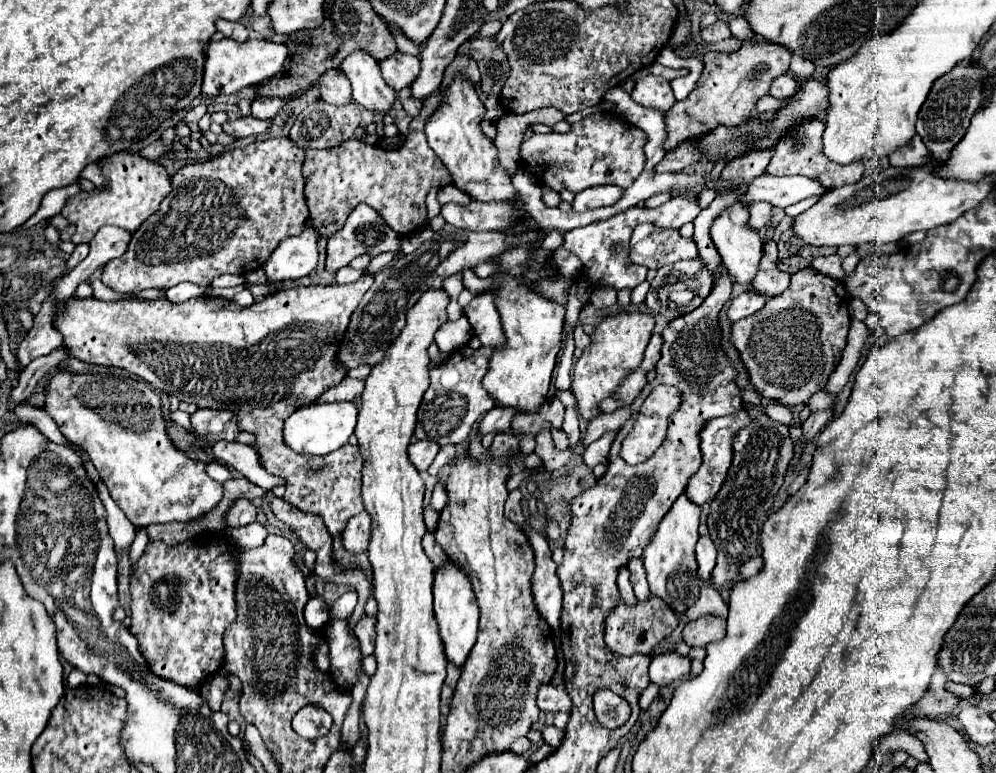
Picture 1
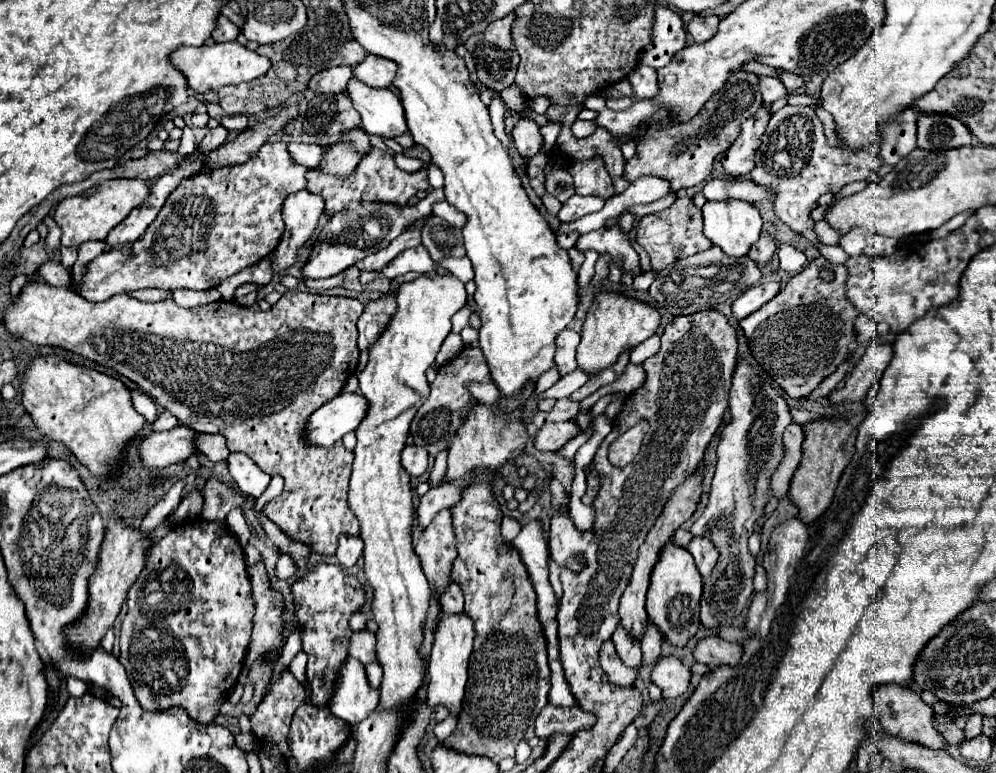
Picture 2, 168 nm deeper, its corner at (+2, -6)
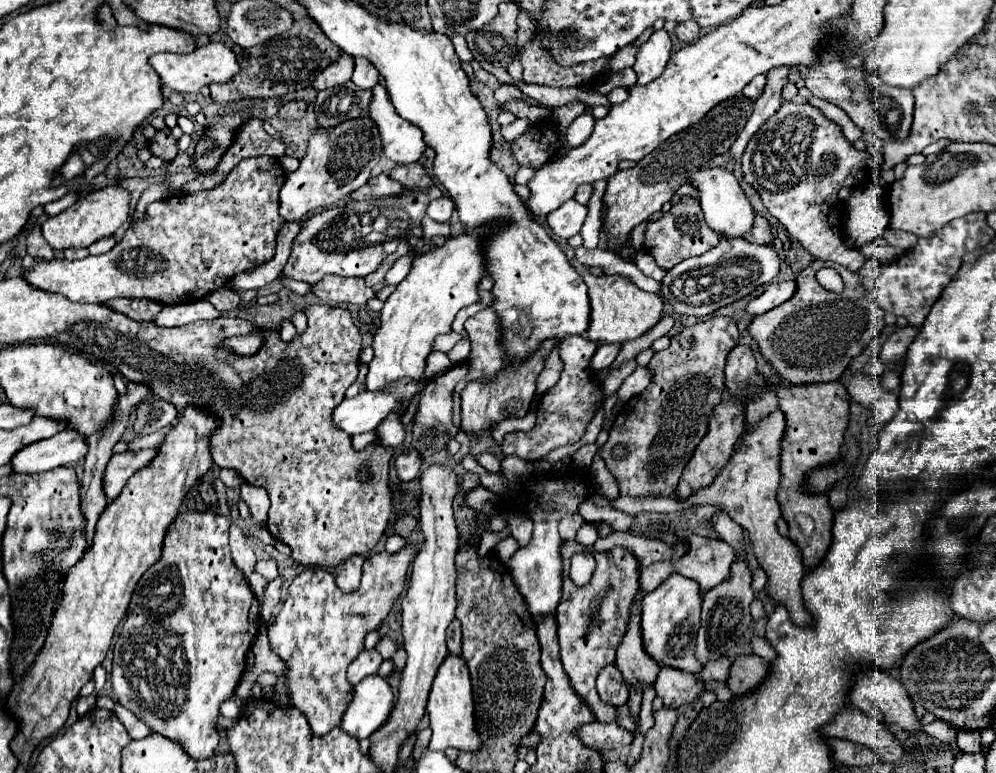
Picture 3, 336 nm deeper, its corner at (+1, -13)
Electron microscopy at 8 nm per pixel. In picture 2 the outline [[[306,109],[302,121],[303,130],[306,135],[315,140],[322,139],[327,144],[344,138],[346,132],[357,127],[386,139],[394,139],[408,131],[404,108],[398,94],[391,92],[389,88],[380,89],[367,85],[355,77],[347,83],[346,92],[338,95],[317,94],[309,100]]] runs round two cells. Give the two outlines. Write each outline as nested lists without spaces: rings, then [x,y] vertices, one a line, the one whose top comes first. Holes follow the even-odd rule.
[[[352,77],[347,83],[346,94],[360,114],[360,127],[366,133],[386,139],[407,133],[404,108],[397,93],[389,88],[375,88]]]
[[[346,92],[338,95],[317,94],[307,104],[302,127],[306,135],[332,144],[346,132],[360,127],[360,114]]]

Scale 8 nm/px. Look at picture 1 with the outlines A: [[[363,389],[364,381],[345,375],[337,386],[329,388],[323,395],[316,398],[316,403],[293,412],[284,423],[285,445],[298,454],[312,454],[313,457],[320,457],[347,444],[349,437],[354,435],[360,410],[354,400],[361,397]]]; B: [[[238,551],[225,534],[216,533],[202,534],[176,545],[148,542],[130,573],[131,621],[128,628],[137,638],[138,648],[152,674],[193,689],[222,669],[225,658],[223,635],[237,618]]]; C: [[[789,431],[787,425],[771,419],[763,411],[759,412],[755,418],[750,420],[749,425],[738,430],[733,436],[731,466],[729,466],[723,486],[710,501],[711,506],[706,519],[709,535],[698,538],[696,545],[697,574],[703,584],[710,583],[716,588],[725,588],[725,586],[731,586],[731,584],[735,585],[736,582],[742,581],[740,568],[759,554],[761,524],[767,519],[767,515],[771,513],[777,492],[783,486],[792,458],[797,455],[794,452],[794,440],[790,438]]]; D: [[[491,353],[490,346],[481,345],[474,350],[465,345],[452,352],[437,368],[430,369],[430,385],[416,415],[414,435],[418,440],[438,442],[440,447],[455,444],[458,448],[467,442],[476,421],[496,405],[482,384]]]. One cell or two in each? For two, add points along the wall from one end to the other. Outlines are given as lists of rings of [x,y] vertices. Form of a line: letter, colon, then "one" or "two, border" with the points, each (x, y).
A: two, border (353, 401), (341, 400), (316, 403)
B: one
C: two, border (708, 535), (717, 553), (709, 578), (710, 582)
D: one

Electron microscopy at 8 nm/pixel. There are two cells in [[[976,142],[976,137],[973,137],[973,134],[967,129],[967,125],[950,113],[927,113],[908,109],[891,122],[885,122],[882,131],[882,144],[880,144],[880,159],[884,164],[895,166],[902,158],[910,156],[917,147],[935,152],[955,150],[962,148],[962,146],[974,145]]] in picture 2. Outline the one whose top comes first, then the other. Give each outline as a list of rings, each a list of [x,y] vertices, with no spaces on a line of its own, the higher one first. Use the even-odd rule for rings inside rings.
[[[908,109],[891,122],[885,122],[880,144],[882,163],[895,166],[917,149],[917,115],[917,110]]]
[[[917,113],[917,146],[922,150],[955,150],[977,142],[976,137],[967,129],[967,125],[950,113]]]

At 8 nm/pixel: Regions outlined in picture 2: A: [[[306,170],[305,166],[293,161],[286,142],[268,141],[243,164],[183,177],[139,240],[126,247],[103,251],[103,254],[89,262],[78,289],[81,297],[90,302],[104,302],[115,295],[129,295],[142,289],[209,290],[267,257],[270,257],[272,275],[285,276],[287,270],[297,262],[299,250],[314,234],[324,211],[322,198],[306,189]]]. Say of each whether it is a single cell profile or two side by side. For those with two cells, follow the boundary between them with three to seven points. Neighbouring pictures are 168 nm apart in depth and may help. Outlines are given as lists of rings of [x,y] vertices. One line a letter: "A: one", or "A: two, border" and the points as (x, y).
A: two, border (305, 189), (294, 191), (282, 204), (281, 217), (284, 229), (270, 256)

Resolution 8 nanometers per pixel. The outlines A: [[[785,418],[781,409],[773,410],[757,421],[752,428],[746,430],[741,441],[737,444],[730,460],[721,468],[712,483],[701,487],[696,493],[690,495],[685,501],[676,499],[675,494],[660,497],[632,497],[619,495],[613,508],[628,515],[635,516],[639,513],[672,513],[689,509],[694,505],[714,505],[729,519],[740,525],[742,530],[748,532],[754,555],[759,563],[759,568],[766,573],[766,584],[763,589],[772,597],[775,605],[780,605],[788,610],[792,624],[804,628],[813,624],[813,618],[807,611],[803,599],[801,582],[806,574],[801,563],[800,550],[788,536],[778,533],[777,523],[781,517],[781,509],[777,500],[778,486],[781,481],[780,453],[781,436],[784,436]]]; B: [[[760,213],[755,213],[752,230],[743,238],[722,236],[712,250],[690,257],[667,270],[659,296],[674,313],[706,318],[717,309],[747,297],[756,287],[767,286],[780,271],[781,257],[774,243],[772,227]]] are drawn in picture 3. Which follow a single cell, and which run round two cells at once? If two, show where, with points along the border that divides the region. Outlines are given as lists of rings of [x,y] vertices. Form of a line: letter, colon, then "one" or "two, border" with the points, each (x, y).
A: one
B: two, border (742, 238), (758, 243), (773, 243)

